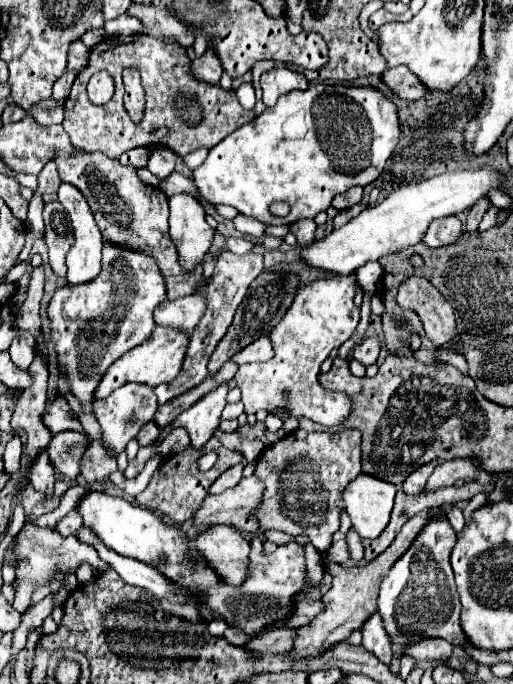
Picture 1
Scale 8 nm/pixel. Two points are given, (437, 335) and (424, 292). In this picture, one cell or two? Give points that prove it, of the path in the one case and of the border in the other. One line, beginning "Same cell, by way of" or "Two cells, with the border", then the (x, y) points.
Same cell, by way of (439, 329), (428, 306)

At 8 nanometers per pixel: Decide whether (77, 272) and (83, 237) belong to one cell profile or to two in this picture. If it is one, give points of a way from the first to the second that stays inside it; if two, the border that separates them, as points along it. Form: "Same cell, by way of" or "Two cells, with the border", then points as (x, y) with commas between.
Same cell, by way of (81, 255)

